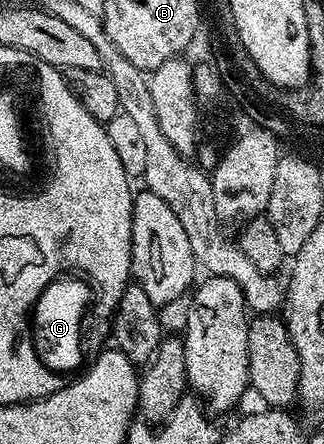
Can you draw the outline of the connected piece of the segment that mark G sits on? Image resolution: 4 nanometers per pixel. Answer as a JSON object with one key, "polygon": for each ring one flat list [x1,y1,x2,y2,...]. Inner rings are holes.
{"polygon":[[60,277,36,298,36,306,30,316,32,342,36,344,38,357,50,369,65,373,81,370,80,362,84,359,84,351,80,348,84,343,84,314,90,311,88,291,89,284,83,278]]}

